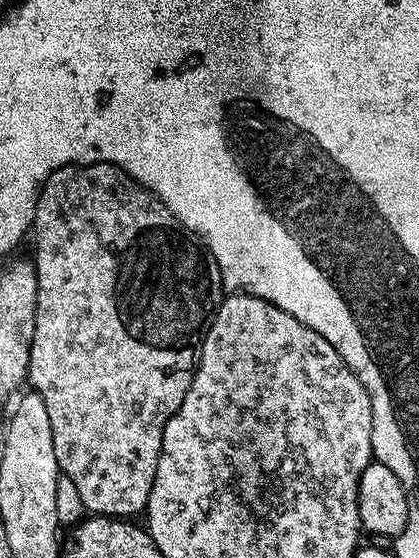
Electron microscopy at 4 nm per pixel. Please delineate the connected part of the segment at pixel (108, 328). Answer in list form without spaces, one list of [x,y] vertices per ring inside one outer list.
[[[69,164],[53,172],[38,192],[33,236],[36,318],[26,375],[29,387],[38,392],[40,398],[44,398],[44,407],[48,409],[48,419],[52,422],[52,446],[56,450],[59,473],[72,478],[87,513],[119,518],[137,517],[137,512],[138,515],[145,513],[146,503],[152,494],[152,482],[156,478],[156,466],[162,453],[164,426],[168,418],[180,410],[180,402],[184,402],[184,394],[188,394],[202,347],[202,337],[223,295],[220,270],[214,260],[208,259],[201,239],[180,223],[163,200],[114,164]]]

